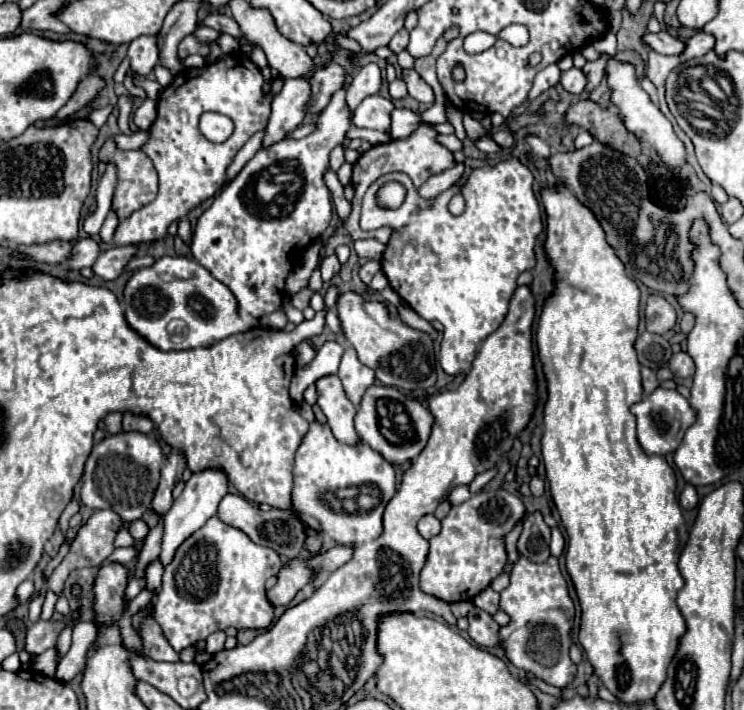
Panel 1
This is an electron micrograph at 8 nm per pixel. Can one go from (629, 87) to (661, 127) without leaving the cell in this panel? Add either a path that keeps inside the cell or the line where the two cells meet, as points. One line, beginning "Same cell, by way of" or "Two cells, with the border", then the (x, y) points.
Same cell, by way of (643, 107)

